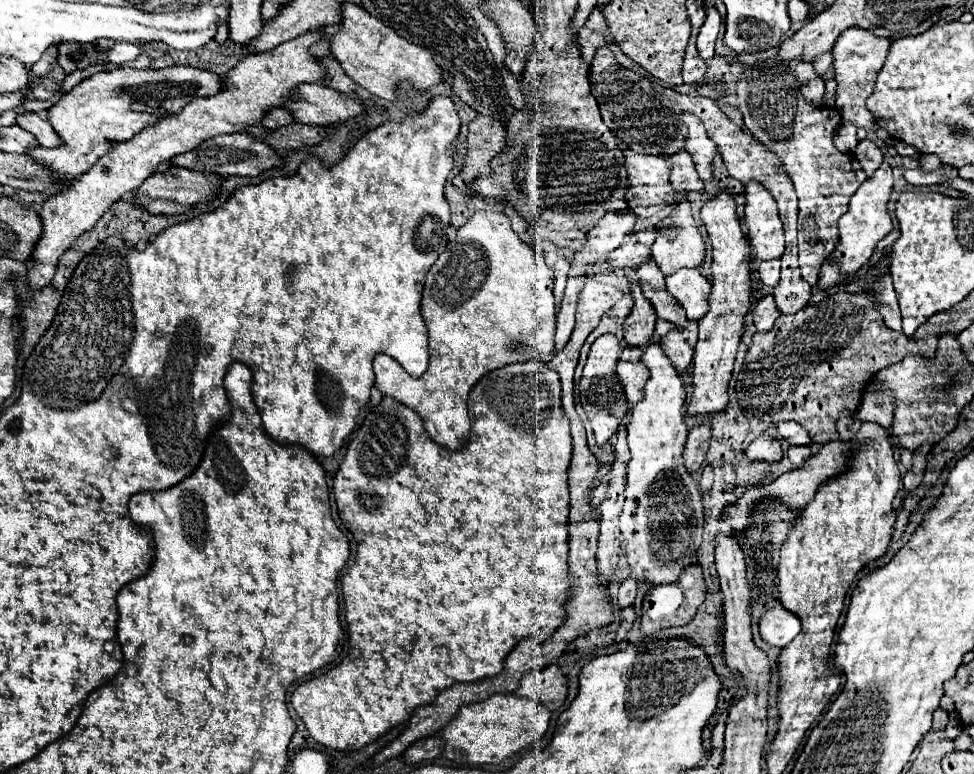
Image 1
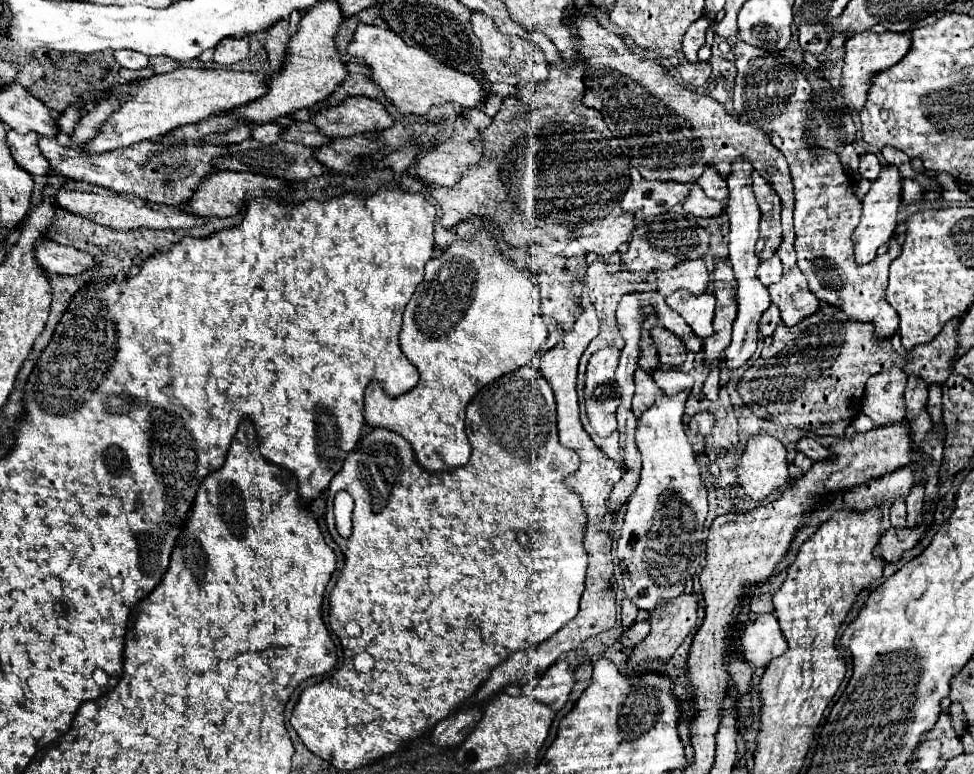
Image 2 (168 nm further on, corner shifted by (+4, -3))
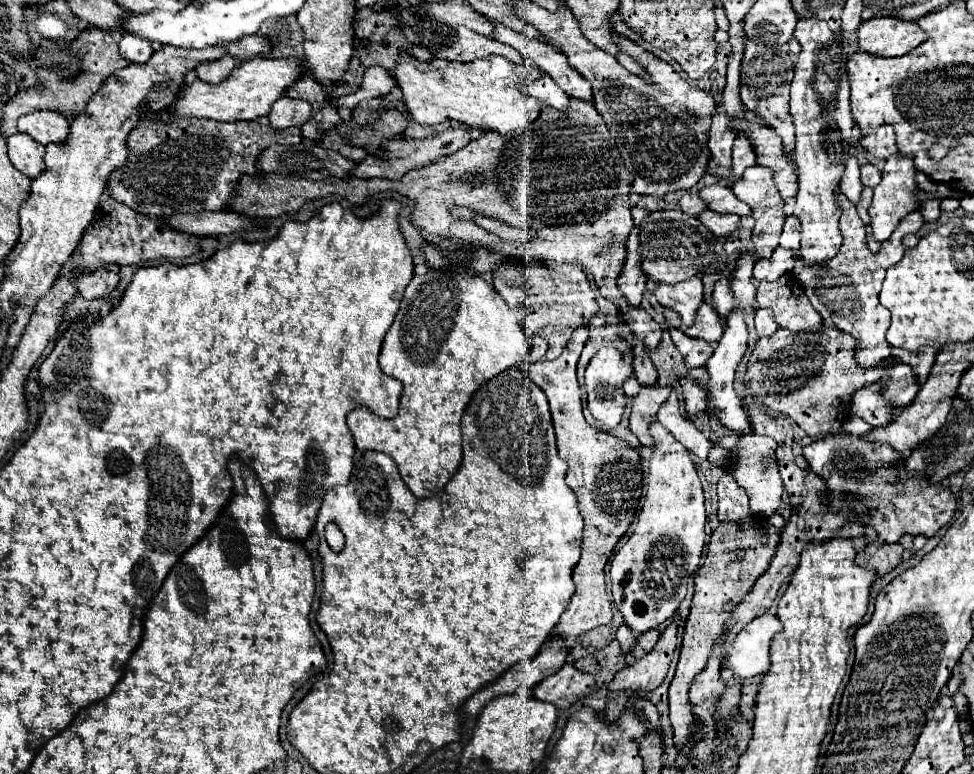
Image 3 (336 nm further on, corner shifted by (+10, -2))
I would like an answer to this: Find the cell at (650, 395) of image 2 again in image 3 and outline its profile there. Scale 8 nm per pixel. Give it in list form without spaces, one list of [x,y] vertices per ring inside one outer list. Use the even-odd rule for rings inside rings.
[[[643,386],[641,392],[633,400],[633,412],[631,412],[631,432],[639,438],[643,446],[653,446],[653,438],[649,434],[651,422],[657,418],[659,408],[669,398],[669,388],[661,386]]]

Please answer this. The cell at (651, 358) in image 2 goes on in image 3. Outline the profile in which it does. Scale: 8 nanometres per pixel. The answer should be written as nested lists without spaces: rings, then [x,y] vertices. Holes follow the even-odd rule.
[[[641,342],[635,344],[633,348],[633,368],[635,368],[635,378],[641,386],[651,386],[657,382],[657,370],[649,358],[649,354],[645,352],[645,346]]]

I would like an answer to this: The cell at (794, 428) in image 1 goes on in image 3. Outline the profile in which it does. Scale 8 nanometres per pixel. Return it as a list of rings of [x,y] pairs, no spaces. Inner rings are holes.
[[[827,436],[811,442],[803,450],[809,468],[825,480],[827,490],[833,494],[831,506],[835,510],[851,510],[847,494],[865,504],[865,514],[857,516],[857,522],[871,526],[879,542],[899,542],[903,534],[911,536],[935,536],[947,526],[957,510],[955,494],[943,484],[931,484],[925,472],[903,470],[903,458],[889,444],[871,442],[861,436]]]

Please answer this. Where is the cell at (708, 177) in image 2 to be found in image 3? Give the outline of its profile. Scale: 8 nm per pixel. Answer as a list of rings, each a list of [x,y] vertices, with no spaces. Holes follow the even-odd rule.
[[[723,182],[705,186],[699,190],[699,196],[705,198],[705,202],[709,202],[709,208],[713,212],[719,214],[737,214],[737,216],[751,216],[751,208],[741,202],[729,186],[725,186]]]

